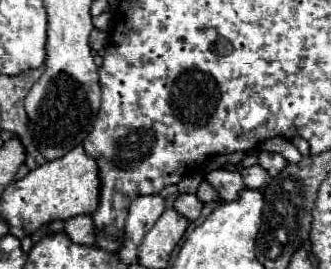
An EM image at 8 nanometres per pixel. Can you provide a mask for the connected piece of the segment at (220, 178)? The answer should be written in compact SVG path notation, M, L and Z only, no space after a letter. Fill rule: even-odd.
M213 170L213 172L209 172L205 178L207 178L209 184L213 184L213 188L219 192L219 196L221 196L225 202L237 200L239 192L245 188L245 184L243 184L239 172Z

